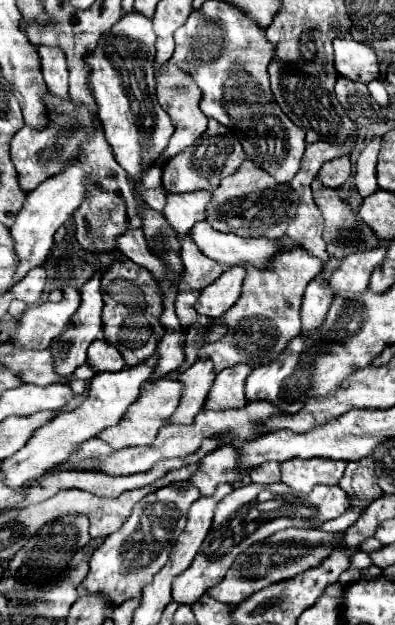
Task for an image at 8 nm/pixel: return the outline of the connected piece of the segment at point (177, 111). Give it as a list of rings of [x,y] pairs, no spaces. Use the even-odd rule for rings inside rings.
[[[165,64],[163,68],[159,68],[155,80],[157,80],[157,98],[159,98],[159,104],[163,106],[163,110],[175,122],[175,134],[171,136],[169,146],[163,152],[165,158],[173,158],[183,148],[191,146],[205,132],[207,116],[203,116],[201,110],[199,110],[199,88],[197,88],[195,80],[191,80],[191,76],[187,76],[187,72],[183,72],[181,68],[171,68],[171,64]]]

